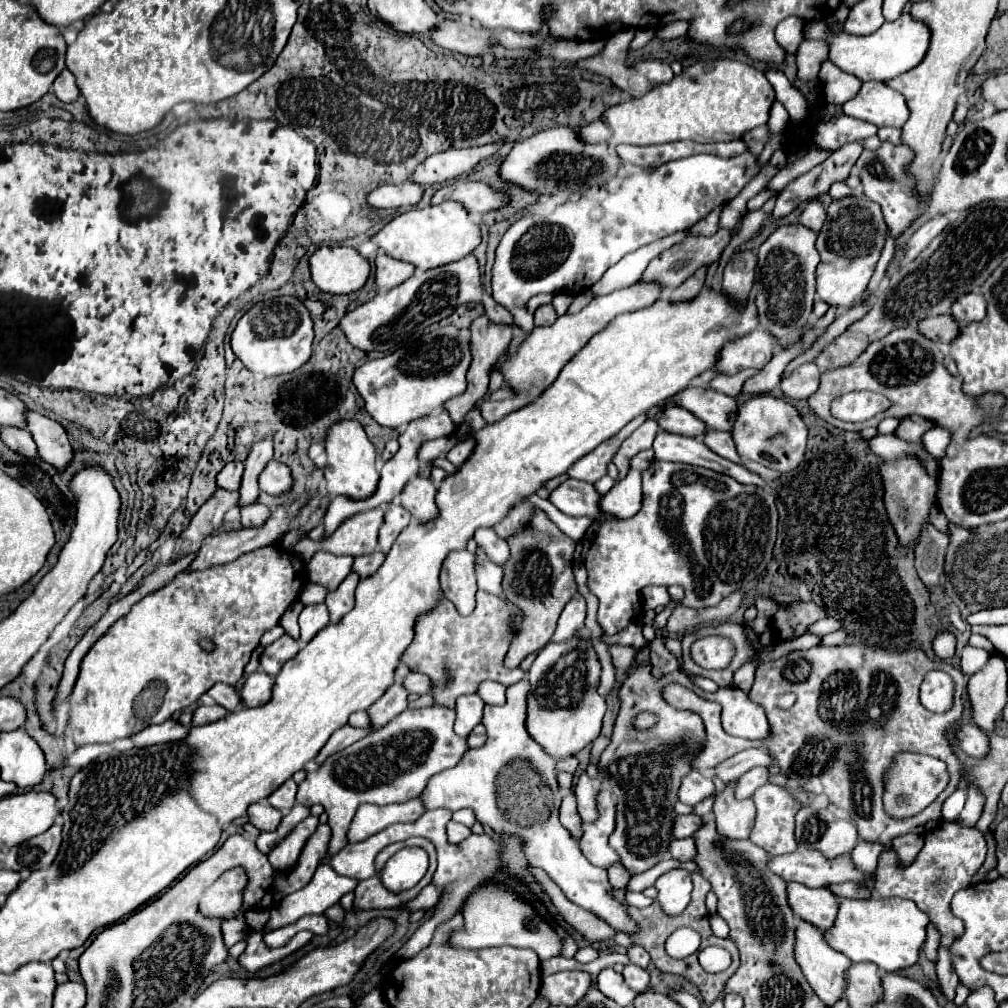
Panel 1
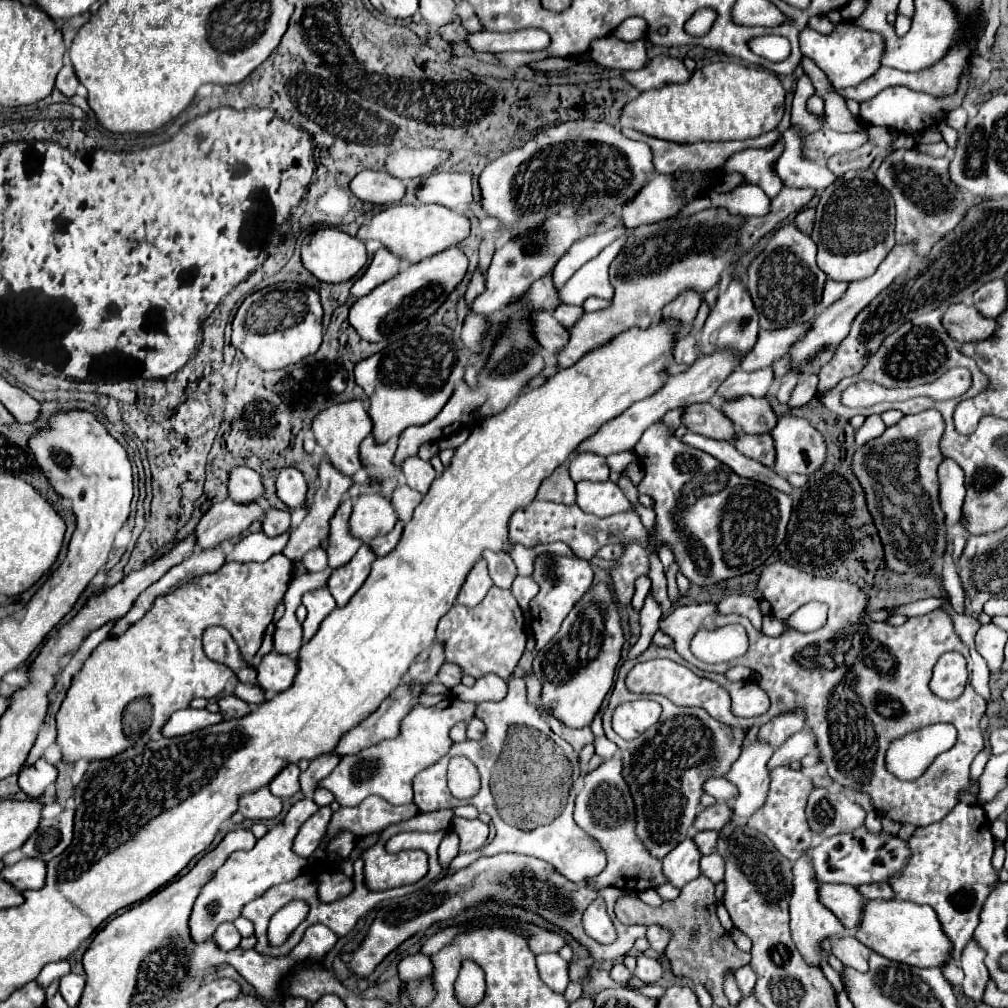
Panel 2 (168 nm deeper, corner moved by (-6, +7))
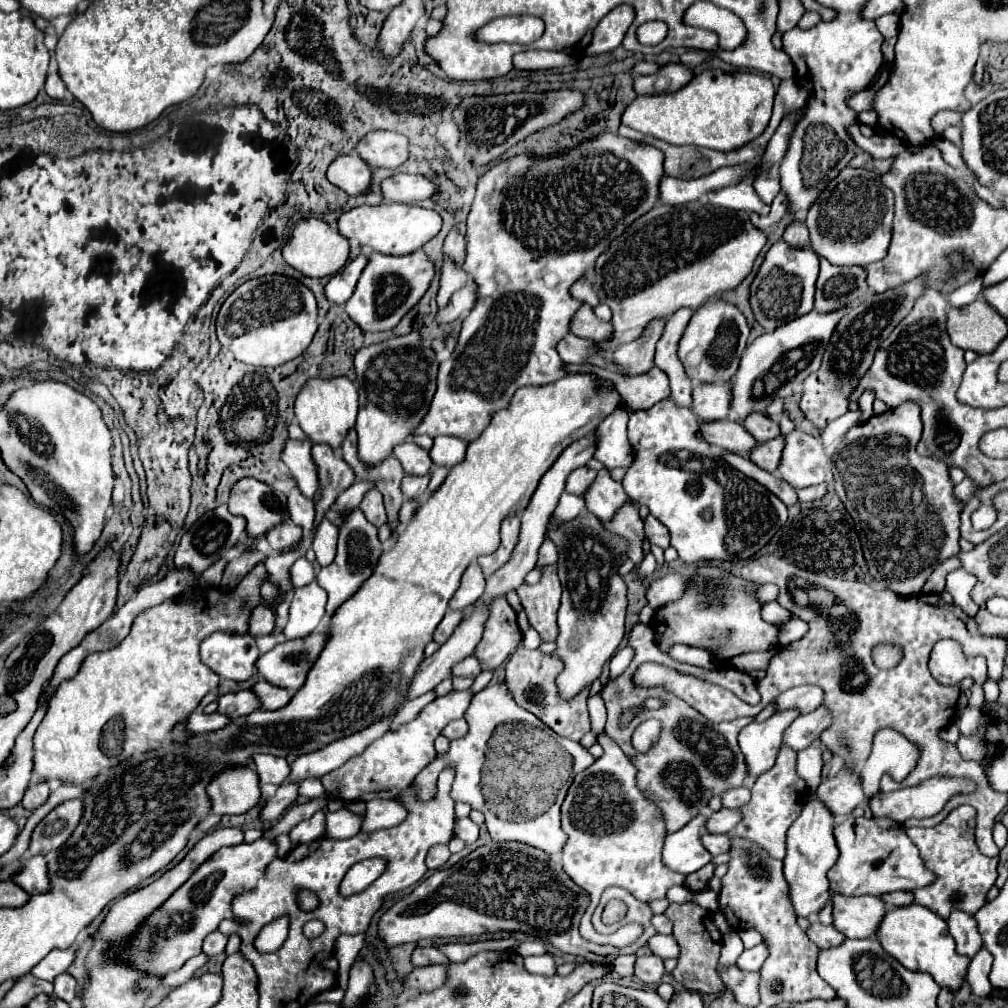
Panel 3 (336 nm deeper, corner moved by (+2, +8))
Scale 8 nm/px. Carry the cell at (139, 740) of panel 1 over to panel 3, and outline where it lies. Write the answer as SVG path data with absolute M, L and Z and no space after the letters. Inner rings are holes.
M195 710L193 714L187 716L185 720L185 728L191 734L199 734L199 732L211 732L211 730L219 730L229 722L227 716L213 712L213 714L205 714L201 710Z

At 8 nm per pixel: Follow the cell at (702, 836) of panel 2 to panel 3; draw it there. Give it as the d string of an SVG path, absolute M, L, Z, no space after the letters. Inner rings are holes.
M705 834L701 838L705 850L709 850L711 856L717 856L721 852L727 852L729 850L729 838L727 834Z

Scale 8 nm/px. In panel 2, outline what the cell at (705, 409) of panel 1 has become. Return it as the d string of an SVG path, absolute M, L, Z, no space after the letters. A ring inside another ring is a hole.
M741 397L737 401L725 401L723 413L735 423L737 429L751 435L771 433L779 421L779 415L773 411L765 397Z

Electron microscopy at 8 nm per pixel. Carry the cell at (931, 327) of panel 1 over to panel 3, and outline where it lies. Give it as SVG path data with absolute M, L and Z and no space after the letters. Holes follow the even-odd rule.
M975 300L963 308L949 308L947 332L955 346L987 354L1007 336L1007 320L987 302Z

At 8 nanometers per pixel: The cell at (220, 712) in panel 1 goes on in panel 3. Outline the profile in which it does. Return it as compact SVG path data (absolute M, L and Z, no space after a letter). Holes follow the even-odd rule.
M241 690L235 694L225 694L219 698L219 714L225 714L229 718L239 718L251 714L255 708L259 708L259 700L251 690Z

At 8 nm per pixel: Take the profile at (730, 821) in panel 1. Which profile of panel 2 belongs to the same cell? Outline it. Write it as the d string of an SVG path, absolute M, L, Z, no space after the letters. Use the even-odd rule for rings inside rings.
M755 739L743 749L741 757L733 763L725 779L729 779L739 789L737 797L731 803L735 815L749 817L765 803L771 781L767 761L771 759L773 751L775 749L769 743Z

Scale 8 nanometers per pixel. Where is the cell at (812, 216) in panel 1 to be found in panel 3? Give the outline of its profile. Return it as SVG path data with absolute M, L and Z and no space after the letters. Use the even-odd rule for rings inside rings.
M793 220L787 228L785 228L785 234L783 234L783 240L791 246L809 246L809 232L807 232L807 226L803 220Z

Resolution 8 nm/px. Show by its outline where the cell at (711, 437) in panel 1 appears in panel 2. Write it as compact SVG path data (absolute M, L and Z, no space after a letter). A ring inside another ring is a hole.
M741 433L733 441L733 445L743 455L747 455L747 457L751 457L751 459L767 465L767 467L775 465L775 445L773 445L771 435L747 435L747 433Z

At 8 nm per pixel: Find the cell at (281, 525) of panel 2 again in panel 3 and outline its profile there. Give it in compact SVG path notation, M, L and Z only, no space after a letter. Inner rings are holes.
M283 524L283 526L275 526L275 530L269 530L265 538L275 552L283 552L283 550L293 548L301 540L301 534L303 534L301 526Z

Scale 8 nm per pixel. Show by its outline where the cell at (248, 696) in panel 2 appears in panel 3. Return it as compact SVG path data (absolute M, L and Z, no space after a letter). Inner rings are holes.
M259 680L251 690L253 690L255 696L261 700L261 708L265 708L265 710L283 708L283 706L289 702L289 698L291 698L291 694L289 694L287 690L277 688L277 686L271 686L271 684L265 682L265 680Z

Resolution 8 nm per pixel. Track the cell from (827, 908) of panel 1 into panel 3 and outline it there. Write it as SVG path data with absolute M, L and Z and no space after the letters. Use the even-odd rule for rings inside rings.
M831 894L833 904L833 926L843 932L847 938L869 938L875 934L883 912L885 902L877 896L841 896Z

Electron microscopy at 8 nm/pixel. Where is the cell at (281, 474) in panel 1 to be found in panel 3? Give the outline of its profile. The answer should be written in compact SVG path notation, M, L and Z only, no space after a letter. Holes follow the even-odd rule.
M297 486L291 488L291 492L289 492L289 498L287 498L287 514L305 532L309 532L313 528L313 520L315 520L313 500L303 498L303 494L299 494L299 488Z

